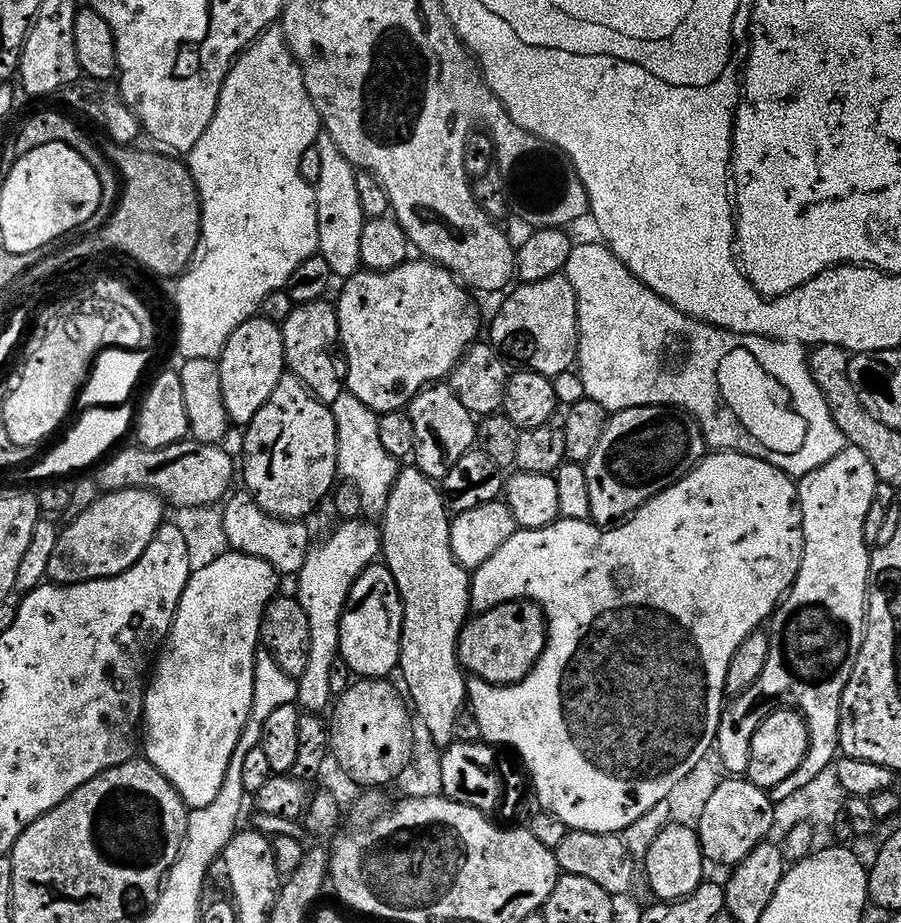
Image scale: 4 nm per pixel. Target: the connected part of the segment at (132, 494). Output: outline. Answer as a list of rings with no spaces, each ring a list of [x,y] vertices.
[[[139,487],[122,491],[103,493],[101,500],[96,500],[88,509],[81,511],[78,516],[64,524],[64,533],[48,560],[48,572],[53,576],[57,585],[81,584],[87,580],[100,580],[104,576],[117,576],[146,550],[146,546],[154,540],[160,526],[165,523],[163,497]]]

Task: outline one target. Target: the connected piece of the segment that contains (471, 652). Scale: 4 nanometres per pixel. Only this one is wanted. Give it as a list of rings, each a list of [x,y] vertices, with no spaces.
[[[511,600],[477,616],[476,621],[473,619],[463,629],[463,633],[459,638],[459,659],[462,661],[463,667],[469,673],[472,671],[477,676],[474,676],[477,681],[484,681],[490,685],[521,684],[536,665],[541,663],[548,647],[550,629],[543,609],[533,600]]]

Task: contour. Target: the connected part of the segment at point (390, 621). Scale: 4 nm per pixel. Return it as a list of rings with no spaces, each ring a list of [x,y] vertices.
[[[385,582],[385,584],[376,584],[368,592],[368,597],[357,606],[356,609],[353,607],[351,610],[345,611],[344,620],[340,624],[340,656],[348,663],[348,668],[352,672],[357,672],[355,675],[360,678],[367,678],[369,680],[379,680],[381,678],[391,677],[391,672],[395,673],[400,667],[400,651],[402,650],[403,644],[403,628],[404,628],[404,604],[402,598],[399,596],[399,592],[395,585],[391,582]]]

